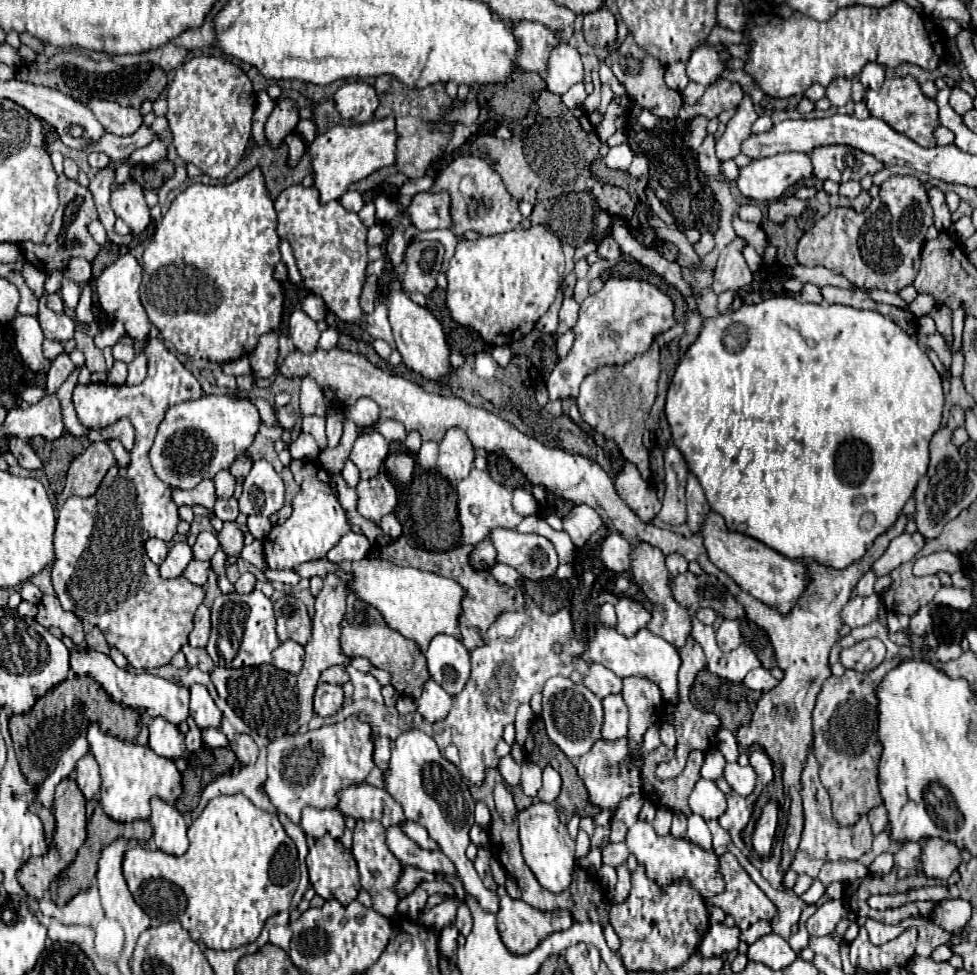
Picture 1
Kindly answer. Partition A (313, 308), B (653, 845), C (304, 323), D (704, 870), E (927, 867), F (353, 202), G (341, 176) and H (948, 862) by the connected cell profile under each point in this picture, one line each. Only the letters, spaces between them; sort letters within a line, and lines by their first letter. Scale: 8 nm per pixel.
A
B D
C
E H
F
G

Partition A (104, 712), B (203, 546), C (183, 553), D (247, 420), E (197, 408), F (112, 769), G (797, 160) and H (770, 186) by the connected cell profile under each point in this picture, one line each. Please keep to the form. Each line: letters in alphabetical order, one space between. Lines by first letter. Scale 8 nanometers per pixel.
A
B
C
D E
F
G H

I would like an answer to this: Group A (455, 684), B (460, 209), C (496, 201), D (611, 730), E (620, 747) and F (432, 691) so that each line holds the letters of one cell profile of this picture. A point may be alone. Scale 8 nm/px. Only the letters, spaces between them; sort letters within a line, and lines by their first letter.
A
B C
D
E
F

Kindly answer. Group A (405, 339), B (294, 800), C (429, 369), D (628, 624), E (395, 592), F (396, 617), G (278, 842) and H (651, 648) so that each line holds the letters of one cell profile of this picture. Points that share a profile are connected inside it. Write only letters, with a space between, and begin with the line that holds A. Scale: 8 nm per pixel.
A C
B
D
E F
G
H

